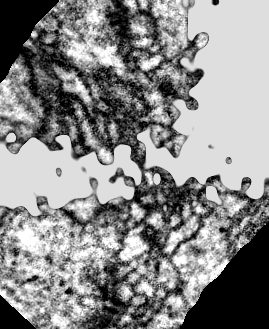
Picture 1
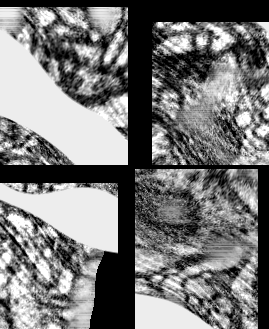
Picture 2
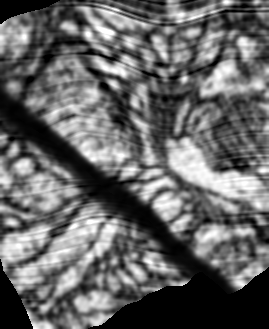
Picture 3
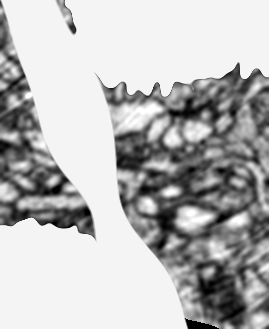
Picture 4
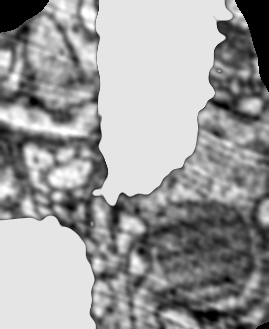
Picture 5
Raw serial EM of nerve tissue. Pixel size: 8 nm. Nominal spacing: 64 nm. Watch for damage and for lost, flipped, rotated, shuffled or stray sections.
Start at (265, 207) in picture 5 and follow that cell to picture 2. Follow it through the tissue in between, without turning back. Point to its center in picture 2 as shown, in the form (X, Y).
(170, 103)

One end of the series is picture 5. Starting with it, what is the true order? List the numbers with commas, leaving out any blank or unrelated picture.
5, 3, 2, 4, 1

